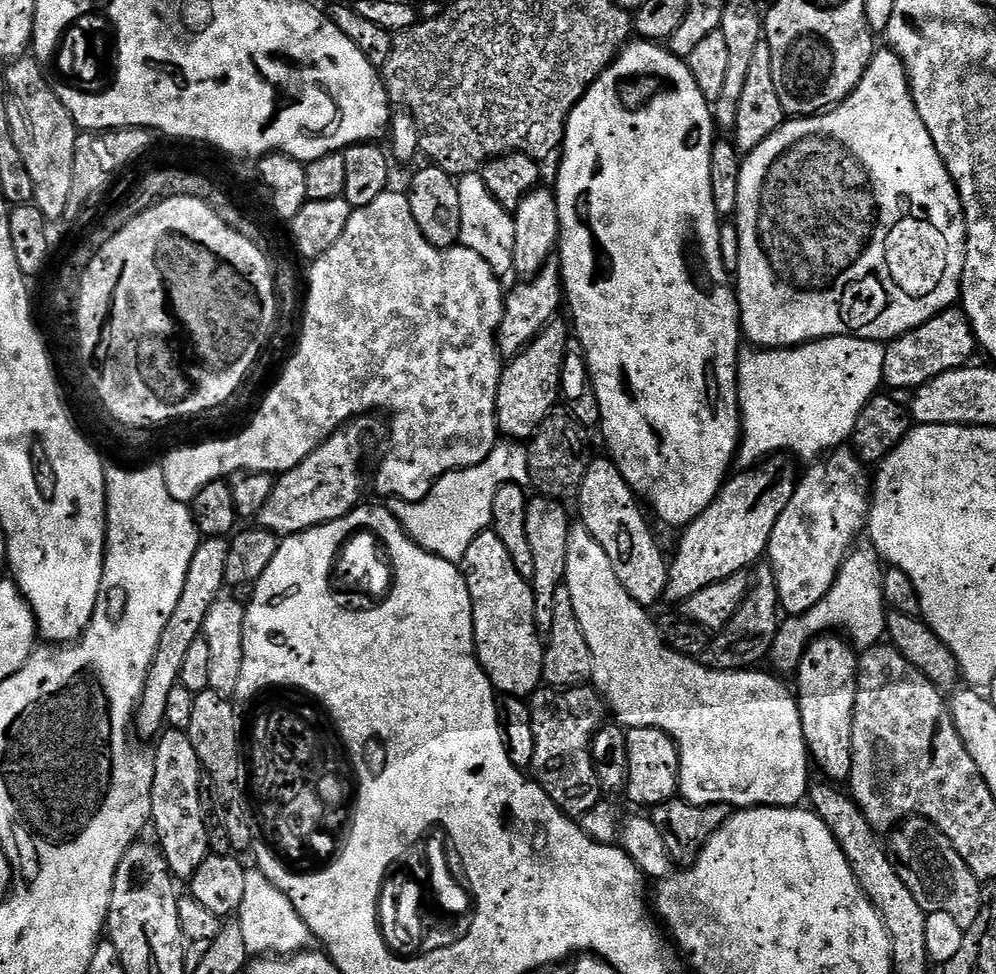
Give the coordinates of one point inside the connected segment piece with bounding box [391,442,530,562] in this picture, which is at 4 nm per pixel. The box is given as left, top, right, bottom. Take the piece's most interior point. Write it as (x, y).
(461, 505)

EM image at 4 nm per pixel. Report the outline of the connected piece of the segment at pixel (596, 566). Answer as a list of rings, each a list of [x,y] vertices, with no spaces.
[[[583,526],[573,527],[570,534],[570,546],[568,547],[568,561],[566,562],[566,574],[564,584],[570,590],[570,602],[574,606],[574,614],[578,614],[578,622],[582,626],[582,634],[586,634],[586,642],[590,646],[592,655],[592,679],[597,692],[604,698],[604,703],[610,709],[617,721],[625,729],[630,728],[661,728],[678,746],[680,755],[680,790],[679,795],[690,804],[706,807],[707,804],[727,804],[736,810],[746,808],[795,808],[808,795],[810,779],[808,780],[808,764],[810,768],[810,753],[808,743],[802,734],[802,718],[800,707],[796,704],[796,698],[791,687],[788,688],[780,680],[775,680],[768,672],[756,672],[760,670],[741,670],[738,672],[718,672],[708,667],[699,659],[678,654],[673,648],[669,648],[664,642],[661,629],[651,620],[649,609],[641,604],[636,604],[630,594],[618,582],[618,574],[614,574],[614,566],[610,566],[610,558],[606,558],[606,550],[598,546],[593,536]]]

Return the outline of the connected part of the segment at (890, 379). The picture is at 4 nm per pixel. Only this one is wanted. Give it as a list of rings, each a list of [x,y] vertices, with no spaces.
[[[963,311],[942,312],[922,326],[887,341],[884,350],[883,383],[887,387],[889,384],[892,388],[908,388],[907,390],[921,388],[926,382],[938,378],[938,374],[965,367],[975,352],[978,352],[976,333]]]

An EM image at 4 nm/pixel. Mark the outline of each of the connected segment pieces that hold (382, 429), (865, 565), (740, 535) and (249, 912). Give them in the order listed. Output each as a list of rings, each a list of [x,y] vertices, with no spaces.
[[[365,414],[354,416],[347,424],[343,424],[326,442],[322,442],[301,464],[283,473],[276,480],[272,497],[266,502],[258,517],[259,527],[273,532],[275,536],[293,536],[311,528],[334,522],[338,518],[348,516],[361,503],[364,487],[368,484],[368,471],[372,468],[372,455],[381,448],[386,440],[386,424],[379,420],[379,415]]]
[[[861,543],[849,553],[826,598],[822,598],[822,602],[818,602],[818,606],[814,606],[808,612],[785,619],[781,623],[772,643],[770,660],[773,660],[782,671],[788,674],[795,673],[809,644],[818,636],[835,632],[847,637],[857,649],[877,647],[885,639],[888,626],[888,612],[884,602],[884,573],[885,569],[876,549],[871,543]]]
[[[777,454],[759,466],[741,471],[741,476],[733,475],[716,497],[716,501],[697,520],[683,529],[684,537],[680,540],[676,557],[671,557],[668,566],[668,585],[664,591],[664,600],[667,603],[682,606],[690,598],[694,598],[698,590],[706,590],[706,586],[714,586],[714,582],[722,582],[739,572],[747,573],[751,564],[759,565],[765,559],[774,526],[778,526],[782,510],[790,506],[790,498],[794,498],[796,493],[798,475],[796,476],[795,463],[797,461],[791,455]]]
[[[255,866],[246,871],[246,891],[242,897],[238,921],[246,950],[256,958],[264,958],[269,954],[276,958],[295,956],[297,952],[305,951],[311,945],[308,943],[313,943],[314,940],[312,931],[306,926],[306,922],[302,922],[290,898],[286,898],[286,894],[282,894],[282,890],[271,884],[266,874],[262,874]]]

